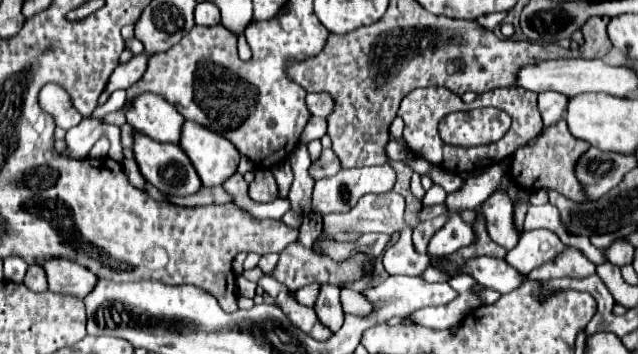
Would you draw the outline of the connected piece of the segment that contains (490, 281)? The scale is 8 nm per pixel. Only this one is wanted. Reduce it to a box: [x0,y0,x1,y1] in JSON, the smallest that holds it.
[463,257,525,293]

